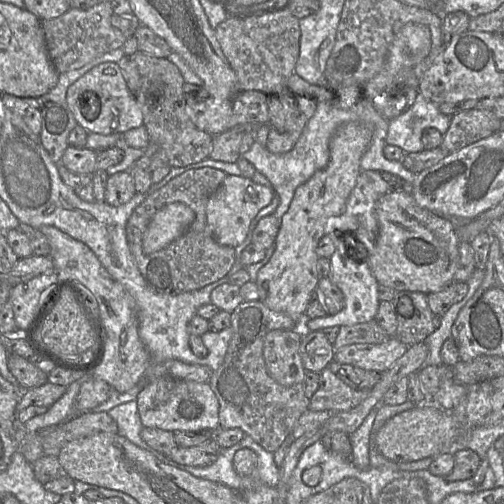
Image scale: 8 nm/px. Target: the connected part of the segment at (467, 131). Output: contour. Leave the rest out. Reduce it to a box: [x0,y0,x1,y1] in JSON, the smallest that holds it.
[440,109,501,154]

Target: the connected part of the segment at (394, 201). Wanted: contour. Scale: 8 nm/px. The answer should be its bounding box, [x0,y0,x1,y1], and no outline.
[364,191,459,294]

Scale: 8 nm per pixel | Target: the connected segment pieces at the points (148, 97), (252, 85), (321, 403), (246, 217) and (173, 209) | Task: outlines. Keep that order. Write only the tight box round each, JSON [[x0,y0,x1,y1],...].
[[131,51,213,167],[215,9,301,96],[309,367,370,411],[206,175,274,248],[142,203,195,254]]

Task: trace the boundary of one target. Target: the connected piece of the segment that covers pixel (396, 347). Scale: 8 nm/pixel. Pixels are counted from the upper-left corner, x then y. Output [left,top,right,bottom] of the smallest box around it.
[334,337,408,373]

